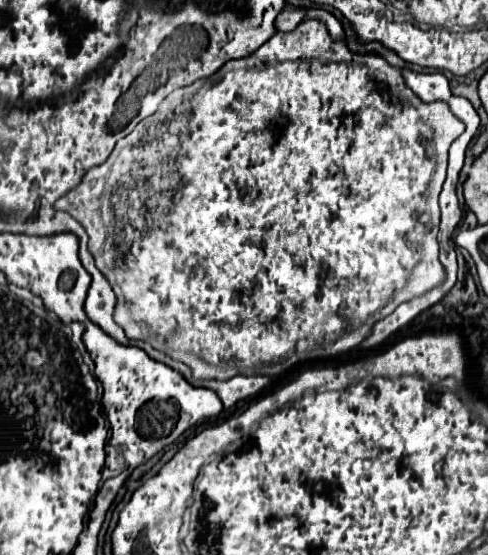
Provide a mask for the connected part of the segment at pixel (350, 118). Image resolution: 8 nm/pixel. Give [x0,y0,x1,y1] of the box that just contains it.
[55,20,465,380]

